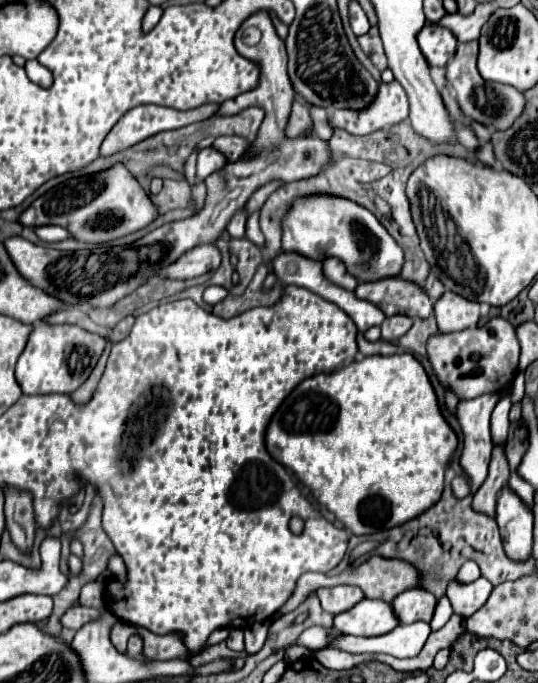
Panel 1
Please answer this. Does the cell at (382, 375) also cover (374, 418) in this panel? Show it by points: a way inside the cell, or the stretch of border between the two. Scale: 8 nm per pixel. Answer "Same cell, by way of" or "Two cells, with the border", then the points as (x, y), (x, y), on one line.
Same cell, by way of (369, 403)

